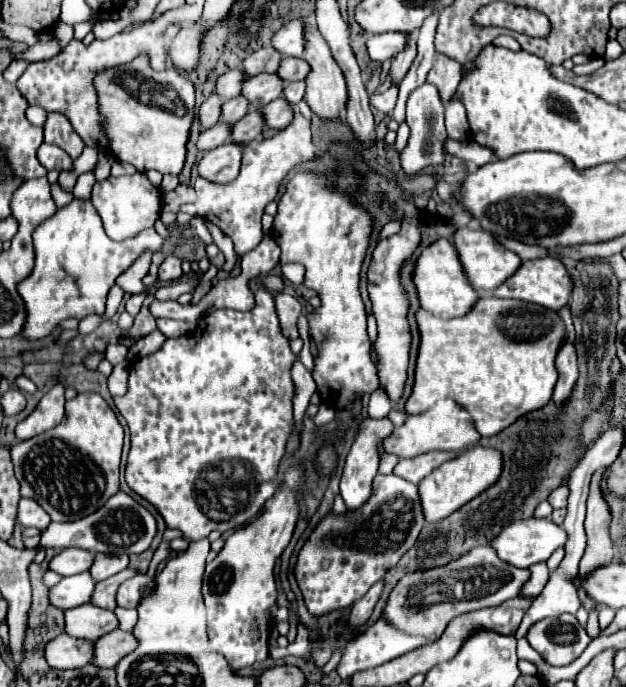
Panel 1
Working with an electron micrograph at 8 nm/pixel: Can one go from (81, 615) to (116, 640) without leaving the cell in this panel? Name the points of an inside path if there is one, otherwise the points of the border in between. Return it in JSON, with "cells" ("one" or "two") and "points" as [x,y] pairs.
{"cells":"two","points":[[93,643],[96,643],[98,638],[101,638],[104,634],[109,634],[112,630],[117,629]]}

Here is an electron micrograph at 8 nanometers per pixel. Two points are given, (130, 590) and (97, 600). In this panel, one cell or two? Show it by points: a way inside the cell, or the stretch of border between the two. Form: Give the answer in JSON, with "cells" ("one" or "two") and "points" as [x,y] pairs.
{"cells":"two","points":[[117,607],[115,597],[118,588],[126,580],[129,580],[130,578],[137,576]]}

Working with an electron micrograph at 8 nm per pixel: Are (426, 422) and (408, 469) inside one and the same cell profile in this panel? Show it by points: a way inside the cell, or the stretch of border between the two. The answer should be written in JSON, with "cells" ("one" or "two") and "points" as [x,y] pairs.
{"cells":"two","points":[[401,459],[415,458],[419,455],[430,453],[434,450],[460,452]]}

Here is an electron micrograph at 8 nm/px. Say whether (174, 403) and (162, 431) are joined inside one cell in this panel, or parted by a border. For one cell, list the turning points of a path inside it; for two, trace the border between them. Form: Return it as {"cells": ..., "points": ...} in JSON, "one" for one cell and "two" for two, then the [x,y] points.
{"cells":"one","points":[[165,417]]}

